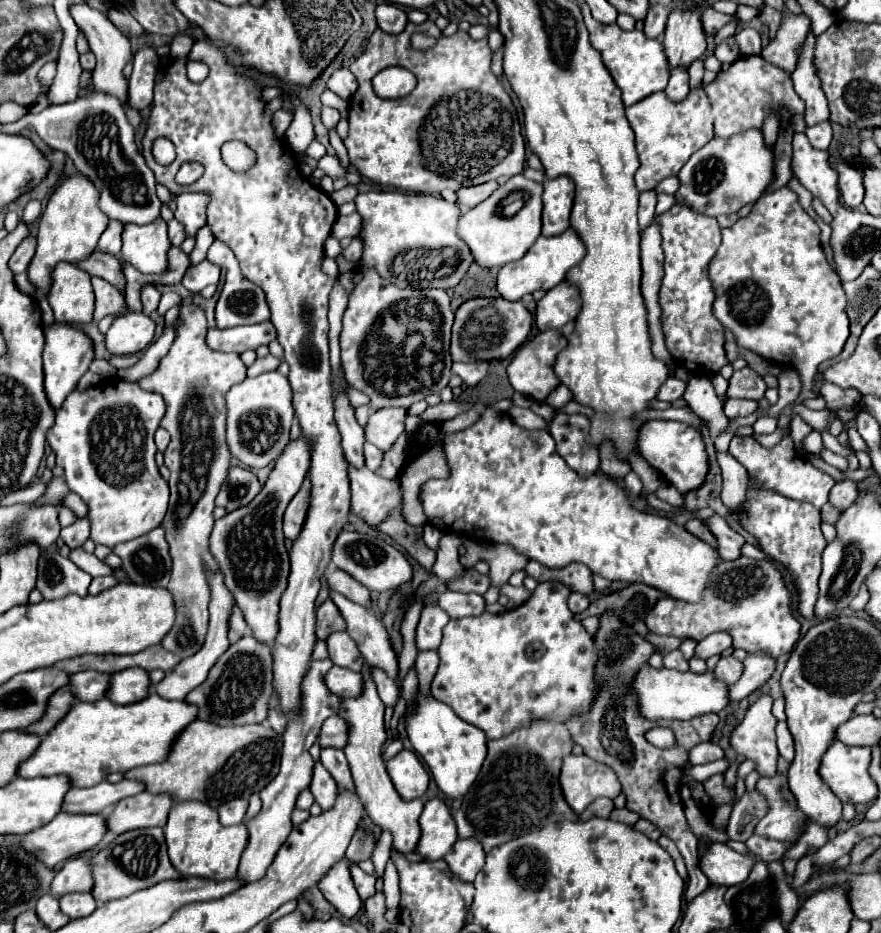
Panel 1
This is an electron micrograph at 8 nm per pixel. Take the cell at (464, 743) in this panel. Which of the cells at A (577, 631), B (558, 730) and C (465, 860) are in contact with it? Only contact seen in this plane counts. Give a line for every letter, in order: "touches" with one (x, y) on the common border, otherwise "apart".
A: touches (458, 715)
B: touches (480, 768)
C: apart

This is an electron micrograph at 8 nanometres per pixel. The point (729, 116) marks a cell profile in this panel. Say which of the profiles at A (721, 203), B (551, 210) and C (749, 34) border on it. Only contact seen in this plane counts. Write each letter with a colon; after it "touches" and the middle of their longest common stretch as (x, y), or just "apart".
A: touches (738, 132)
B: apart
C: touches (749, 54)

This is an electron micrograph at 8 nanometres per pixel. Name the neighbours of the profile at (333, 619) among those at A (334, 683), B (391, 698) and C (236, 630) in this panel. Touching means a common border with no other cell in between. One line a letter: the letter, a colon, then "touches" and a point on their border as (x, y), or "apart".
A: apart
B: apart
C: apart

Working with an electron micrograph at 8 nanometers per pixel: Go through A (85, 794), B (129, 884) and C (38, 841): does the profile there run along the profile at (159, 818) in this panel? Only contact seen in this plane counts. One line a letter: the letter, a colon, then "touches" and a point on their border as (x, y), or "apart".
A: touches (122, 799)
B: touches (135, 829)
C: touches (105, 825)

